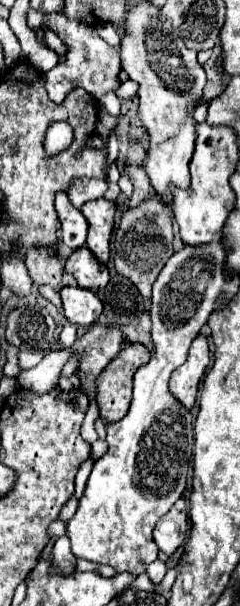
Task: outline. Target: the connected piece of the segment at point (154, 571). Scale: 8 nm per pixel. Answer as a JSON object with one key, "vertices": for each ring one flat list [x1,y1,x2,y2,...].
{"vertices":[[153,561,151,565,149,565,149,569,147,569,147,575,151,577,151,581,153,583,161,583,161,579,165,577,165,573,167,573,167,565,163,563,163,561]]}

